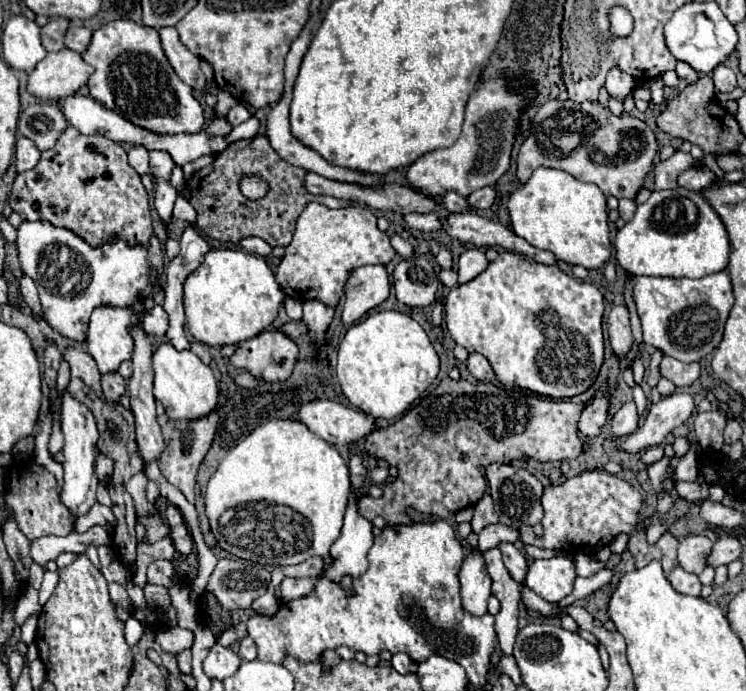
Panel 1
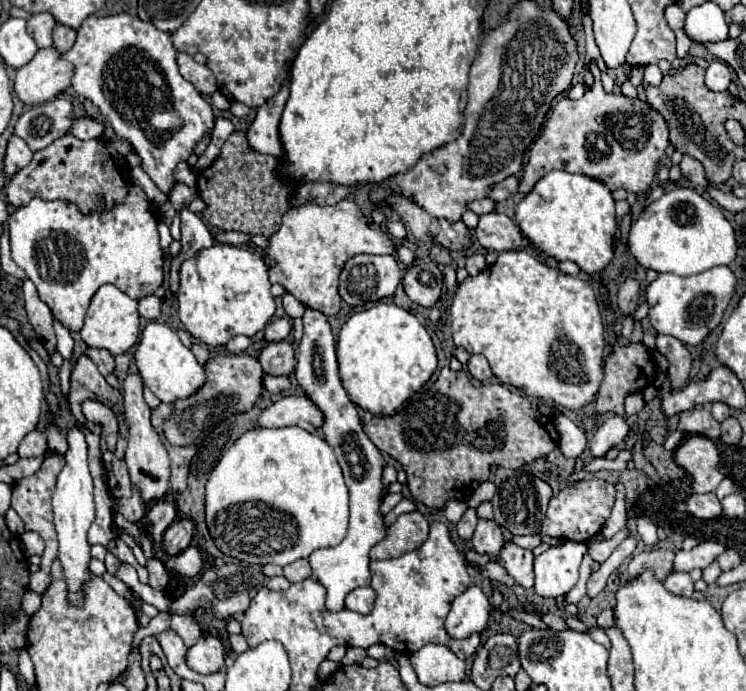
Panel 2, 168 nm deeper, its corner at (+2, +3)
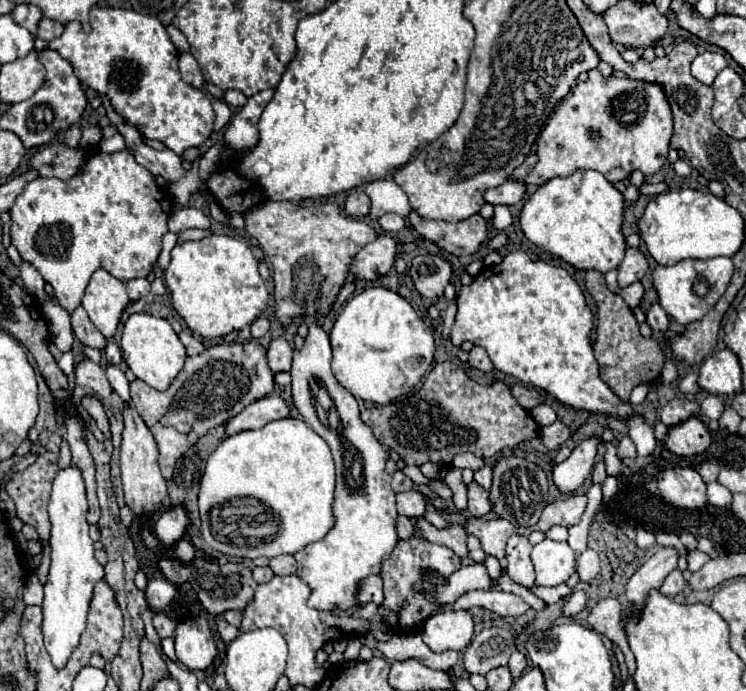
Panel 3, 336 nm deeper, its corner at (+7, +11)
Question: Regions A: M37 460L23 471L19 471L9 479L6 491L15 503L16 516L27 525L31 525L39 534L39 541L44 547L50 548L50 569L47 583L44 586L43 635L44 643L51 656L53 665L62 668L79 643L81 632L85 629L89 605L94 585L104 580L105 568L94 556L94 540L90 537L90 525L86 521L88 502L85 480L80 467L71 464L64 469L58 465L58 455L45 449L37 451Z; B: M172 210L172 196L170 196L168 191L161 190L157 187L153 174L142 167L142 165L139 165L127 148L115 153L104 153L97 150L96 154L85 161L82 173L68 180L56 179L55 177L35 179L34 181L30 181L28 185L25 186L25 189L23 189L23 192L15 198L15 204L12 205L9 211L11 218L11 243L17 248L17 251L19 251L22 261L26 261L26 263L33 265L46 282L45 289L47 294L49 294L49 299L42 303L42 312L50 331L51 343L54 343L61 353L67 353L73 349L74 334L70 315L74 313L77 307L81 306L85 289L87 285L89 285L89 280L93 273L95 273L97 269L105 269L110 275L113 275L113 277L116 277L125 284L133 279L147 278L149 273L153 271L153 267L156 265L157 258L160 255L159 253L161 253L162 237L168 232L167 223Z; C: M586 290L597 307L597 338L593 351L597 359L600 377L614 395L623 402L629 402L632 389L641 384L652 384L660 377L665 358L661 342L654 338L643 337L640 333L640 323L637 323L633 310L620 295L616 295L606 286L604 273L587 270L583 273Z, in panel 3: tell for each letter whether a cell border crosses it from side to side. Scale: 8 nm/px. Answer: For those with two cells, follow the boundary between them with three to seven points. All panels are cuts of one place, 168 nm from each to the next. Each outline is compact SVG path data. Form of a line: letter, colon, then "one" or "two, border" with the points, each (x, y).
A: two, border (60, 469), (51, 481), (51, 489), (47, 501), (47, 513), (50, 523), (48, 546)
B: two, border (46, 284), (52, 289), (58, 304), (69, 315)
C: one

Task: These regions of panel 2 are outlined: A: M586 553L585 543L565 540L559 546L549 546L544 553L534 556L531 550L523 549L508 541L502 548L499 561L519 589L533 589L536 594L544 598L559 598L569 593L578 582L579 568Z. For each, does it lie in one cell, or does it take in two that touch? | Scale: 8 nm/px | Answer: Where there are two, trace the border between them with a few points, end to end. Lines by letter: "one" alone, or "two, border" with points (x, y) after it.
A: two, border (534, 556), (532, 560), (532, 570), (534, 573), (533, 588)

